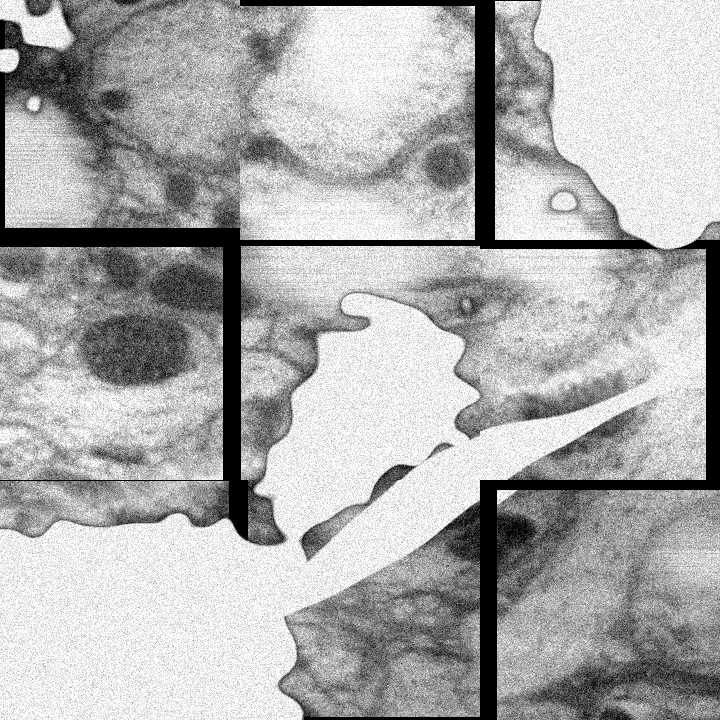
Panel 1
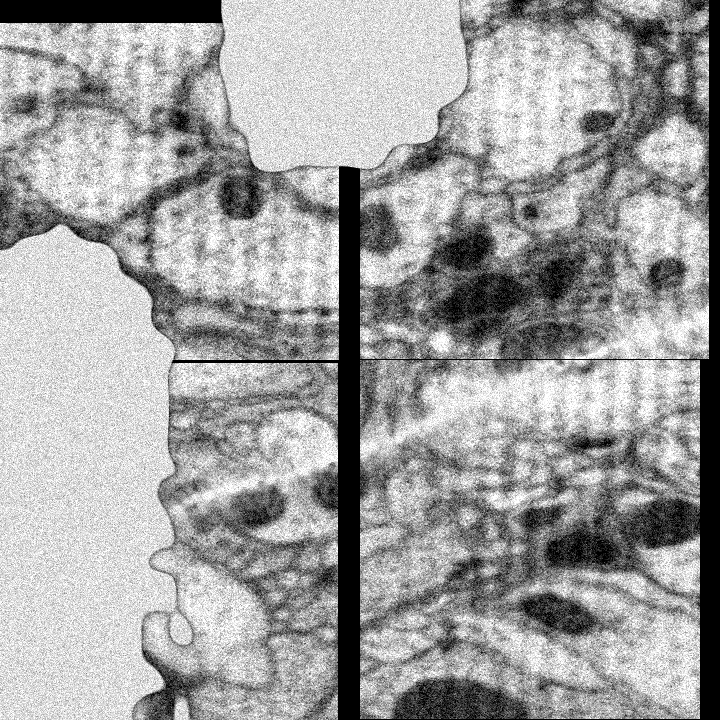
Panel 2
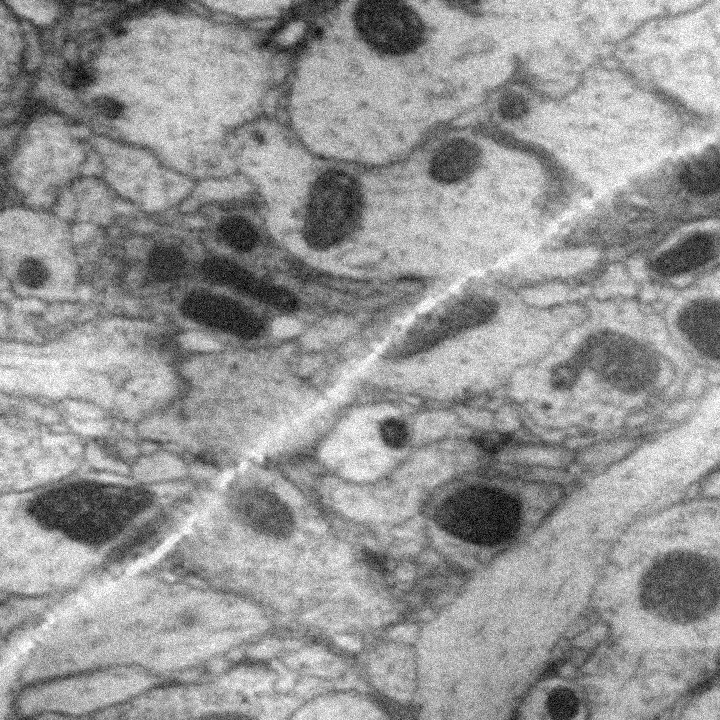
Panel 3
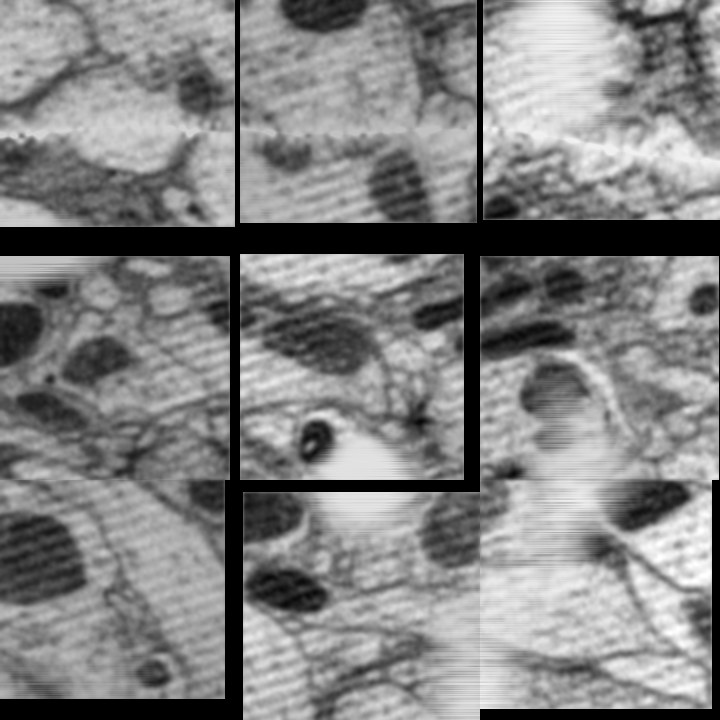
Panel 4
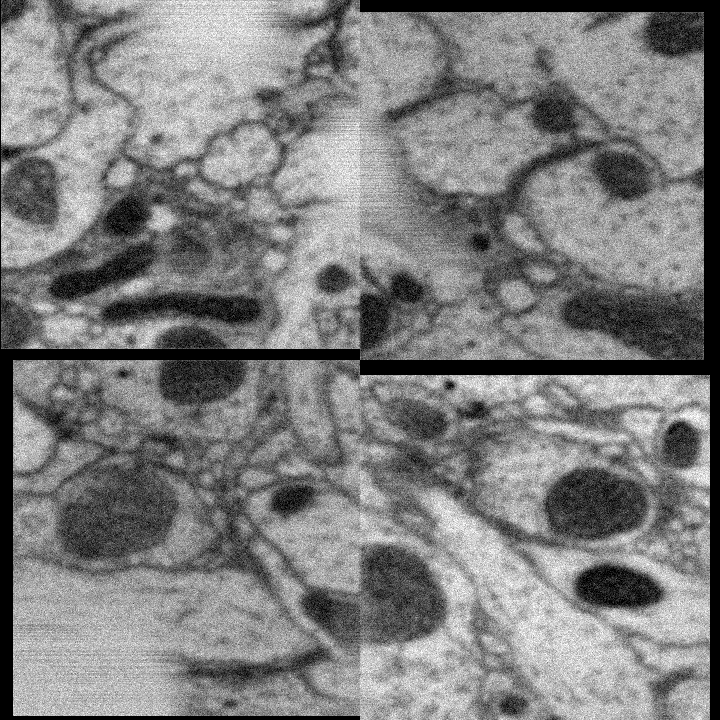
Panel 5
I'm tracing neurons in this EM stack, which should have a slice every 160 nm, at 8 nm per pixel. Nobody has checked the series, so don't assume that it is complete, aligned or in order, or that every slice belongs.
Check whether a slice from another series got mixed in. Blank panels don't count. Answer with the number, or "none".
none

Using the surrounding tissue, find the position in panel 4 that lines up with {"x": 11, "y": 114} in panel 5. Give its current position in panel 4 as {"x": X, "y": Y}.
{"x": 357, "y": 108}

